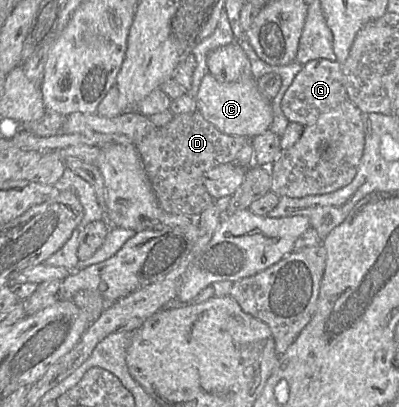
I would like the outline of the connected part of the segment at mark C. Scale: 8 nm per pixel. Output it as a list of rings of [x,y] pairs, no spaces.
[[[208,72],[201,81],[196,104],[202,116],[220,132],[253,139],[270,129],[272,104],[262,96],[253,77],[231,83],[221,83]]]

